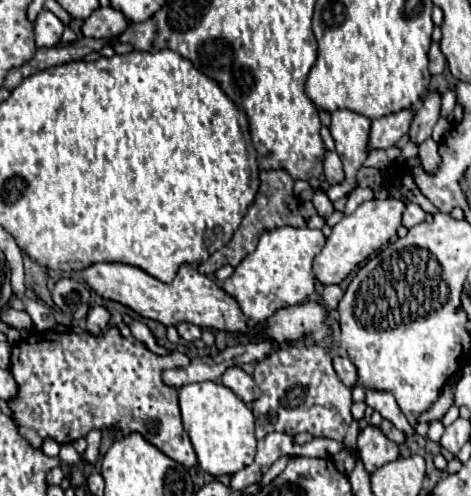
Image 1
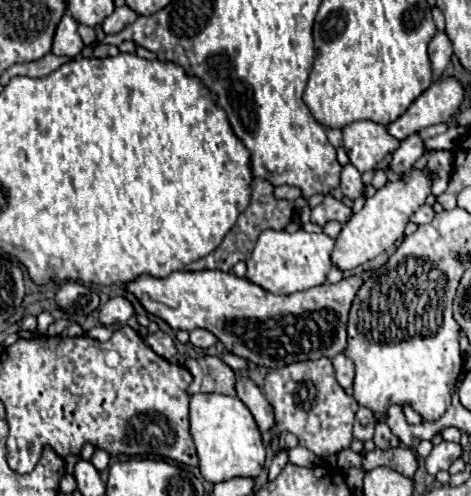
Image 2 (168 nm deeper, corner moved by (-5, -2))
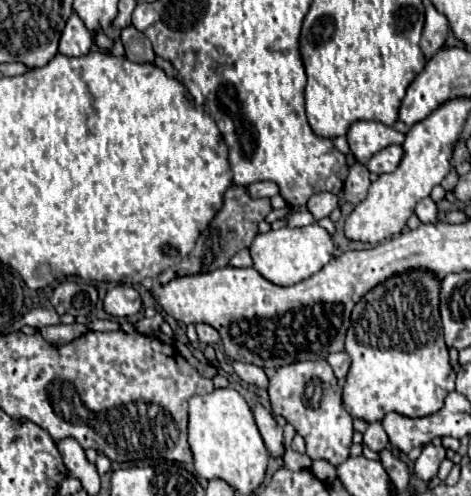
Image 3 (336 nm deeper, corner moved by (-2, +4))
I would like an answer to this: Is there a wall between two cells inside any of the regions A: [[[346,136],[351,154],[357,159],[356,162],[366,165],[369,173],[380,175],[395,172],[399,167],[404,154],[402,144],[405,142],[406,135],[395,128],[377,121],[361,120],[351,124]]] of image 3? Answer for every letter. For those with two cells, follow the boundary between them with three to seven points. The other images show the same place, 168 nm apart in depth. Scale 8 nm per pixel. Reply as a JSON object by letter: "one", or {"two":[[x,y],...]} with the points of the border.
{"A":{"two":[[401,145],[392,143],[383,147],[366,164]]}}

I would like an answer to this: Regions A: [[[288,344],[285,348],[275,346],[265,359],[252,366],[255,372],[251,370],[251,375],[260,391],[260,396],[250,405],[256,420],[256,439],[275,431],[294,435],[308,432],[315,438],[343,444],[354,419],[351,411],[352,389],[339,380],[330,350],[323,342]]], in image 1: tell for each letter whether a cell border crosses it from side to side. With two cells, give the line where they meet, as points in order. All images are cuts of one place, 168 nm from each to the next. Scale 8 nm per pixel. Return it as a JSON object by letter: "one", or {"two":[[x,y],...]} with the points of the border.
{"A":"one"}

